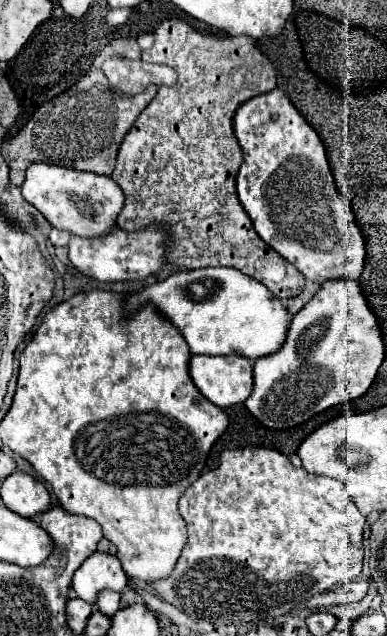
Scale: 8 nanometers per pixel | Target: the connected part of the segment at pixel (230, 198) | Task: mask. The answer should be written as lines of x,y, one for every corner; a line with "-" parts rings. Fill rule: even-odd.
168,19
154,31
154,45
148,51
142,51
142,61
172,67
178,73
178,81
174,87
158,89
158,95
140,113
134,127
128,131
120,145
116,169
110,175
120,185
126,197
126,203
118,215
118,227
126,231
138,231
138,227
144,227
150,221
166,221
174,229
174,241
168,249
170,263
186,269
218,265
234,267
244,275
264,283
278,299
290,299
300,295
306,279
294,269
294,265
274,253
274,249
270,249
258,237
250,217
246,215
244,207
236,197
236,173
242,165
242,149
232,131
232,115
236,115
238,107
248,99
276,89
276,71
268,57
262,55
262,51
256,47
256,41
248,35
218,39
196,31
186,21
-
258,65
264,69
270,67
270,75
264,73
266,81
252,83
252,71
-
234,71
240,73
240,79
234,77

